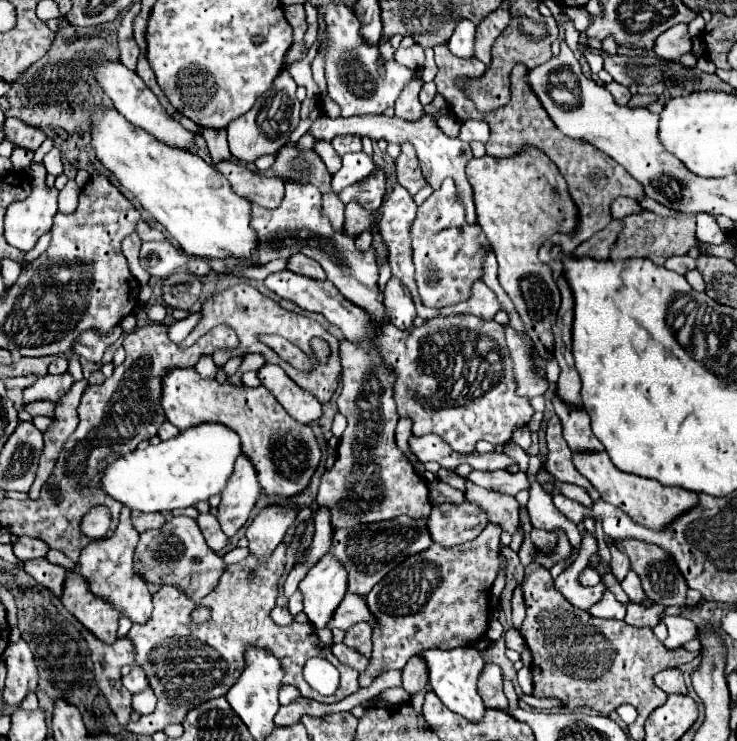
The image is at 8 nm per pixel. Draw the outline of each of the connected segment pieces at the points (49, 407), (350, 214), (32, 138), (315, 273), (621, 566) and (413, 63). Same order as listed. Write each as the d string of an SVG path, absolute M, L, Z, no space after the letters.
M36 400L36 402L30 402L24 406L26 412L30 412L32 416L36 414L42 414L42 416L48 416L52 418L54 416L54 402L48 402L48 400Z
M348 204L346 206L346 234L358 236L370 226L370 214L364 208L358 208L358 204Z
M8 118L6 120L6 140L10 140L14 146L20 146L20 148L38 150L38 146L46 140L46 134L42 128L24 124L18 118Z
M294 254L290 258L288 268L294 274L300 274L300 276L306 276L306 278L312 278L312 280L326 280L326 274L324 274L322 266L316 260L312 260L308 256L302 256L302 254Z
M608 542L608 546L610 546L610 550L612 550L612 562L610 562L610 566L612 566L612 574L616 576L618 582L622 582L622 580L626 578L628 570L630 570L630 564L628 564L626 556L622 556L622 552L618 552L610 542Z
M414 44L410 48L398 48L396 50L396 62L400 62L400 64L408 66L410 70L418 72L424 66L424 48L418 46L418 44Z

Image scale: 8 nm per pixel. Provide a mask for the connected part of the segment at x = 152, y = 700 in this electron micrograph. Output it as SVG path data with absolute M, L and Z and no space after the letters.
M148 686L144 692L132 694L132 706L140 712L140 714L148 714L156 708L156 696L152 692L152 688Z

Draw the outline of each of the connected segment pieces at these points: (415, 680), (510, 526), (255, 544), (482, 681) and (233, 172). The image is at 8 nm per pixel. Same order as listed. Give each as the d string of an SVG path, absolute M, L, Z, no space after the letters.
M412 656L408 660L408 664L402 668L402 682L404 682L404 690L408 694L416 694L418 690L422 690L428 682L428 668L426 662L422 660L422 656Z
M468 482L466 498L474 504L482 504L482 508L486 508L486 514L490 516L492 524L498 524L502 530L506 530L510 534L514 534L518 530L518 526L520 526L518 502L514 496L490 492L490 490L478 488L476 484Z
M280 506L264 508L248 526L246 536L248 536L250 554L254 554L260 562L264 562L274 552L274 548L282 542L294 518L296 518L294 508L280 508Z
M484 664L480 676L478 676L478 694L484 700L486 708L502 710L510 714L508 700L502 690L502 670L496 664Z
M230 160L218 162L216 170L230 180L236 194L246 196L254 204L264 206L264 208L278 208L282 204L282 198L284 198L282 180L258 176L258 174L250 172L248 168L240 166L236 162L230 162Z

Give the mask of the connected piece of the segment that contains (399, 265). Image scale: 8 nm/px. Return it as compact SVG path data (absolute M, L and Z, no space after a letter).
M398 184L376 216L382 214L380 236L390 248L388 264L392 274L402 280L402 284L412 292L414 304L418 302L418 292L414 292L414 264L410 248L410 226L416 218L416 204L412 196Z

